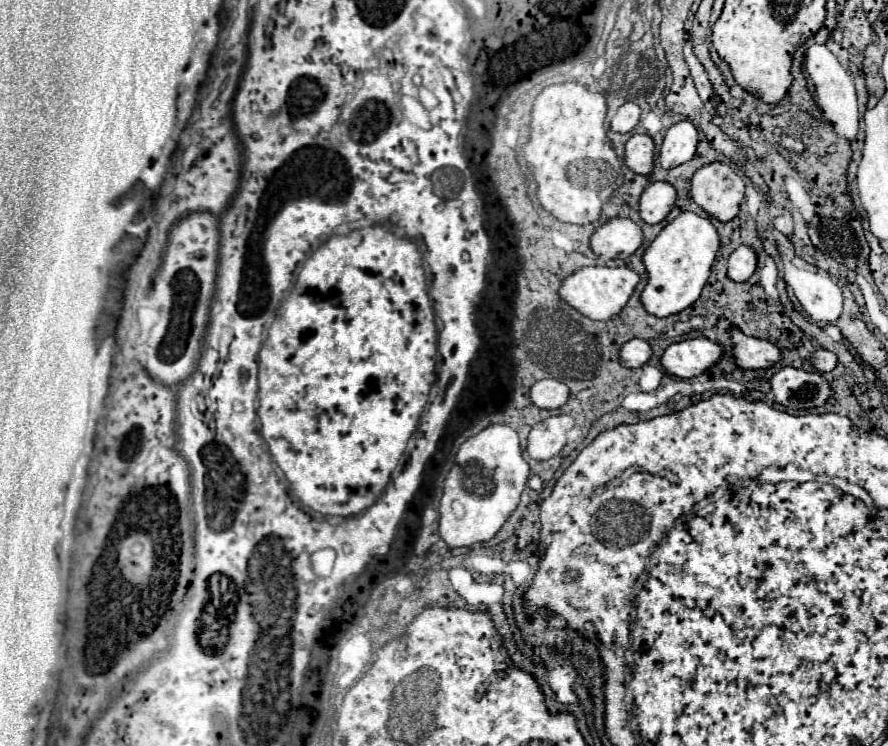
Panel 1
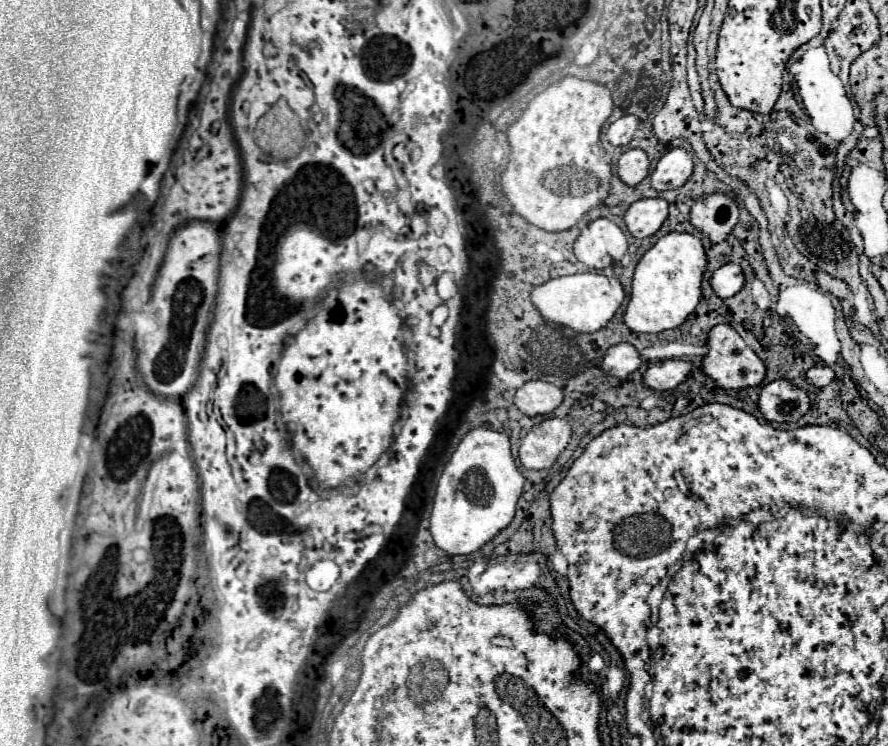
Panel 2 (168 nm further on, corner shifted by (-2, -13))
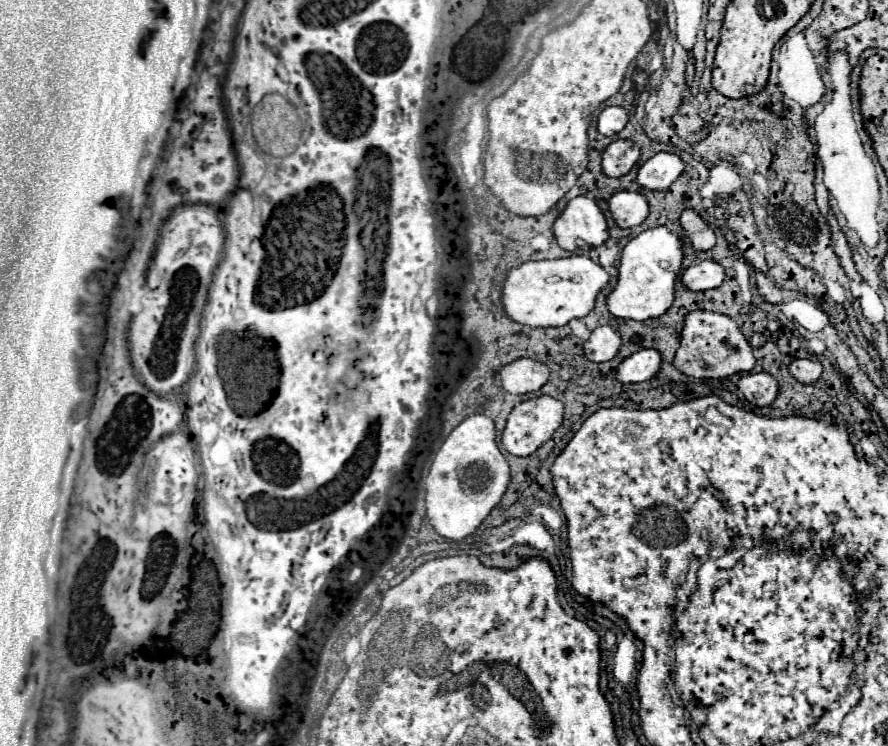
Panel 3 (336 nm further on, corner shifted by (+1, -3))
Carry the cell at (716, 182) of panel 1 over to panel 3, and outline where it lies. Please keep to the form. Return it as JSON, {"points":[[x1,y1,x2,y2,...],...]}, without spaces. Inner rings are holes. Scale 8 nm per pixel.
{"points":[[694,209,682,211,680,225,682,225,684,233,688,235,692,247,696,251,710,251,714,247,714,243,716,243,714,231,710,229,710,225]]}

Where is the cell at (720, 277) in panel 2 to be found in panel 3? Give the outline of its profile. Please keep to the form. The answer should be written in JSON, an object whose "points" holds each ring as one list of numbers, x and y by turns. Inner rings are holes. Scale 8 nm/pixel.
{"points":[[710,259,700,261,696,265,690,265,684,269,680,277,682,285,690,291,708,291,714,287,720,287,724,281,724,267,720,263,714,263]]}

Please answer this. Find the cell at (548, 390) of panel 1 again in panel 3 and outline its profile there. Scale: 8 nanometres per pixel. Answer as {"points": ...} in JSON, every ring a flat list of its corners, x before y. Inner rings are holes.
{"points":[[520,357,500,369,502,387,508,393,524,395,530,391,538,391,548,381,548,367,544,363]]}

